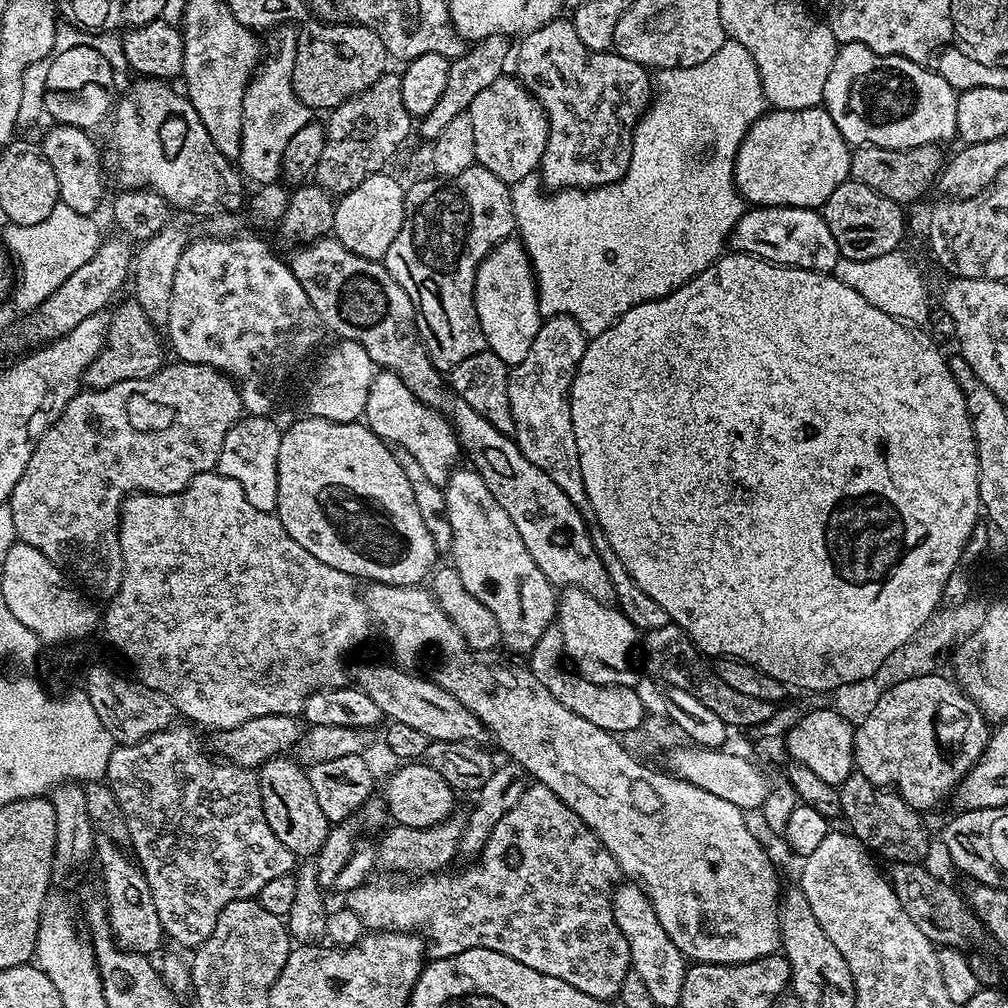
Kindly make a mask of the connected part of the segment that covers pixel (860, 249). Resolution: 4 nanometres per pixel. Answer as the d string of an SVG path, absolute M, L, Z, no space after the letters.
M846 179L822 206L822 215L834 242L838 242L841 257L846 260L878 258L878 254L890 254L901 247L904 240L904 212L901 205L878 194L866 182Z

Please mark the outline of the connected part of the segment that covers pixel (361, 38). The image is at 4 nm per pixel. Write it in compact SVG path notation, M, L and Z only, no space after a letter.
M308 22L296 37L292 88L305 109L321 104L331 110L371 86L385 73L387 64L390 57L386 46L374 30L353 23Z

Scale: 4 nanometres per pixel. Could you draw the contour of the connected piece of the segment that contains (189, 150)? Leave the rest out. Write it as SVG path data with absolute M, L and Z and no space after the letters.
M140 78L137 81L118 96L110 112L112 133L108 136L106 164L111 171L112 168L116 171L119 187L124 190L152 189L173 209L218 203L224 196L224 172L220 169L222 157L187 95L180 90L175 92L171 88L173 85L163 80Z

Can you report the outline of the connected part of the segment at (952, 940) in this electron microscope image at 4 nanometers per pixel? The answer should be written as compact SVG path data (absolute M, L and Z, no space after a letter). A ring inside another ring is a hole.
M919 864L891 865L890 879L906 914L914 918L914 922L937 946L959 946L968 950L971 944L982 935L982 925L977 920L970 904L963 895L956 893L944 880L939 880L930 869ZM964 924L964 925L963 925ZM961 927L961 928L960 928Z

